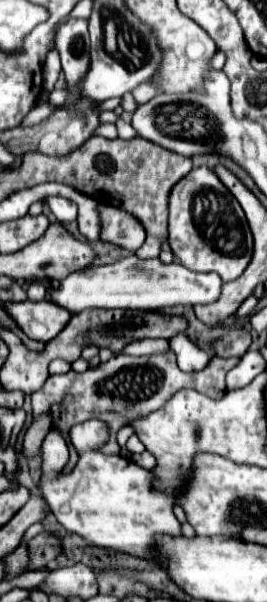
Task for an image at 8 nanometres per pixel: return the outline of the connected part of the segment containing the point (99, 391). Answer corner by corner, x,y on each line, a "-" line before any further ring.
169,351
165,355
149,355
149,357
131,357
131,355
115,355
107,363
101,363
97,369
87,369
85,373
65,373
49,377
49,381
43,385
39,393
31,395
31,407
33,407
33,419
37,419
43,413
51,415
51,427
61,431
65,441
69,441
67,431
75,423
83,423
87,419
101,419
109,425
109,441
101,447
105,453
119,453
119,443
115,439
117,431
125,427
129,421
135,421
139,417
145,417
153,413
155,409
163,407
163,401
177,393
179,389
197,389
199,393
205,393
207,397
221,397
227,389
223,377
229,369
233,369
239,363
239,359
221,359
213,357
211,363
203,371
183,373
177,367
175,353

